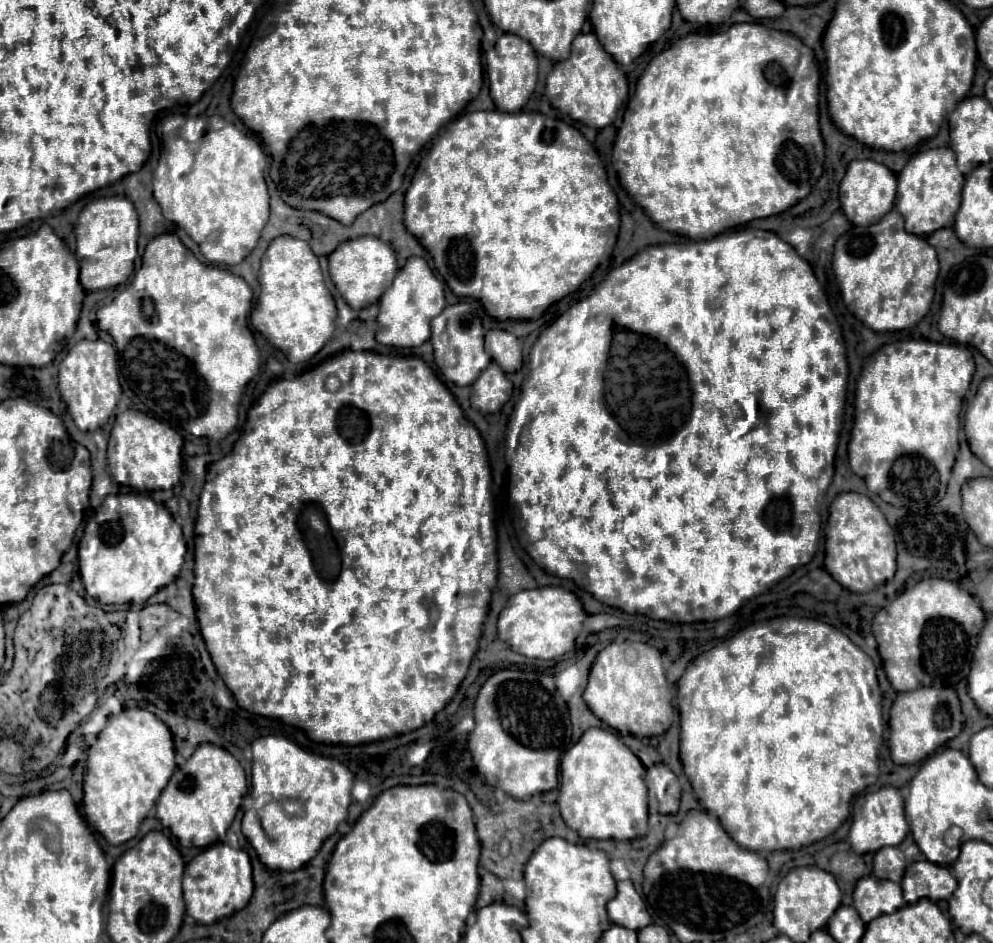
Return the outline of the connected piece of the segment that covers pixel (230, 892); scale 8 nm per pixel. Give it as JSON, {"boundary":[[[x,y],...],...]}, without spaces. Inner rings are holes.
{"boundary":[[[216,843],[206,847],[200,855],[196,855],[184,871],[184,901],[186,913],[194,917],[198,923],[214,923],[222,917],[228,917],[246,907],[252,897],[252,867],[250,857],[241,848],[230,847],[226,843]]]}

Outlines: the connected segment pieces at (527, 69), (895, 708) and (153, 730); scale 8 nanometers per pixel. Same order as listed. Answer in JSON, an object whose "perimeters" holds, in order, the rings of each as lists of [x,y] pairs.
{"perimeters":[[[[502,33],[498,37],[494,49],[488,53],[488,59],[486,59],[486,73],[490,79],[490,97],[494,99],[498,111],[514,113],[514,111],[520,111],[522,105],[526,105],[528,97],[532,95],[536,87],[536,79],[538,79],[536,69],[538,69],[538,59],[530,43],[510,33]]],[[[918,687],[914,691],[898,695],[898,699],[894,701],[894,705],[890,709],[890,739],[888,739],[890,755],[892,755],[894,763],[898,763],[898,765],[918,763],[960,733],[960,731],[956,731],[958,729],[958,717],[962,717],[960,701],[956,697],[950,699],[950,721],[948,721],[946,731],[938,729],[934,725],[932,717],[934,717],[936,705],[938,705],[938,691],[934,687]]],[[[124,709],[108,723],[108,727],[98,735],[98,741],[88,749],[88,769],[84,777],[84,799],[82,799],[82,813],[86,821],[94,825],[110,845],[130,841],[132,837],[136,837],[140,823],[156,805],[156,799],[170,781],[174,769],[176,769],[174,743],[168,727],[150,711]]]]}

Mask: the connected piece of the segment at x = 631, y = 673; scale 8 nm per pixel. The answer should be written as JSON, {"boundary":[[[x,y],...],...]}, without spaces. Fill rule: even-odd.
{"boundary":[[[610,643],[590,669],[584,701],[592,713],[620,735],[654,737],[672,723],[672,693],[664,675],[660,651],[648,643]]]}

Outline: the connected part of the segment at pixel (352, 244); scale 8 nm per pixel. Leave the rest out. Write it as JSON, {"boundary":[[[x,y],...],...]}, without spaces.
{"boundary":[[[358,237],[358,239],[342,243],[328,257],[328,263],[330,263],[330,277],[336,289],[340,291],[344,301],[356,311],[372,303],[378,303],[378,299],[382,297],[386,287],[390,287],[398,271],[394,249],[390,247],[390,243],[384,243],[378,237]]]}

